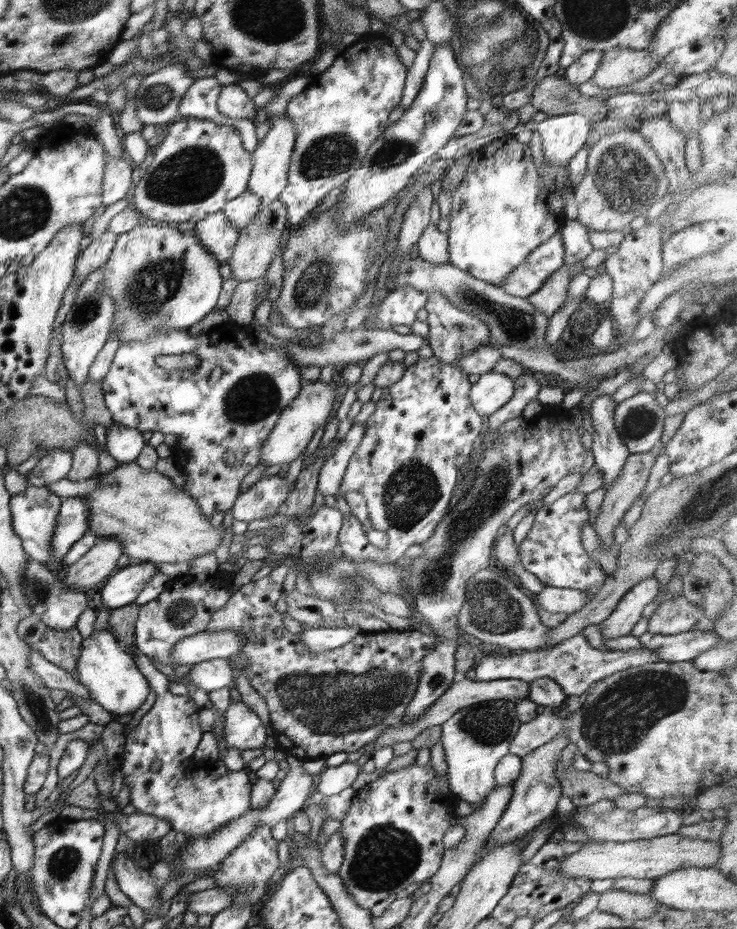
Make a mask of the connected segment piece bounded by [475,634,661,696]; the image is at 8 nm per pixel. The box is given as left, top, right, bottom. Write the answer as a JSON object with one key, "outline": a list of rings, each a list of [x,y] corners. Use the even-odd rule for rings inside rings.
{"outline":[[[577,634],[556,646],[544,647],[537,651],[490,653],[482,658],[475,671],[476,681],[484,682],[518,679],[530,683],[536,678],[551,678],[567,696],[573,694],[582,696],[594,682],[629,668],[660,661],[657,652],[646,647],[629,651],[602,651],[593,648],[583,634]]]}

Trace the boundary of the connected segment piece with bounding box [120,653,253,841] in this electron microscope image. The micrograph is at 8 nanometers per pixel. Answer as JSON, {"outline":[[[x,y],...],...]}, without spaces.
{"outline":[[[140,653],[134,657],[155,697],[126,731],[120,772],[122,782],[130,790],[129,804],[136,809],[135,814],[166,819],[172,831],[182,832],[190,841],[216,832],[250,811],[253,775],[240,770],[216,776],[216,772],[212,772],[213,763],[196,761],[196,750],[204,733],[198,723],[198,713],[202,708],[190,695],[172,694],[168,690],[168,678],[154,667],[148,656]]]}

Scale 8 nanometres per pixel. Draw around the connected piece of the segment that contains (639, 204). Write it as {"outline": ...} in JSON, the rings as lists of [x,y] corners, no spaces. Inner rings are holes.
{"outline":[[[638,130],[619,131],[611,135],[605,135],[589,148],[587,159],[587,171],[584,178],[572,189],[574,200],[578,204],[577,219],[589,230],[596,232],[621,231],[636,218],[648,213],[648,210],[660,199],[667,197],[668,177],[664,175],[662,161],[650,148],[644,137]]]}

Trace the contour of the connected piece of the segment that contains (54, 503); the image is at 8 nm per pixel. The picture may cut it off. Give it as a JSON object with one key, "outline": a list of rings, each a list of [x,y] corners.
{"outline":[[[28,483],[23,493],[14,495],[10,499],[12,522],[16,534],[20,537],[22,546],[27,556],[38,562],[51,565],[52,535],[55,531],[57,516],[61,510],[61,501],[48,487],[34,486]]]}

